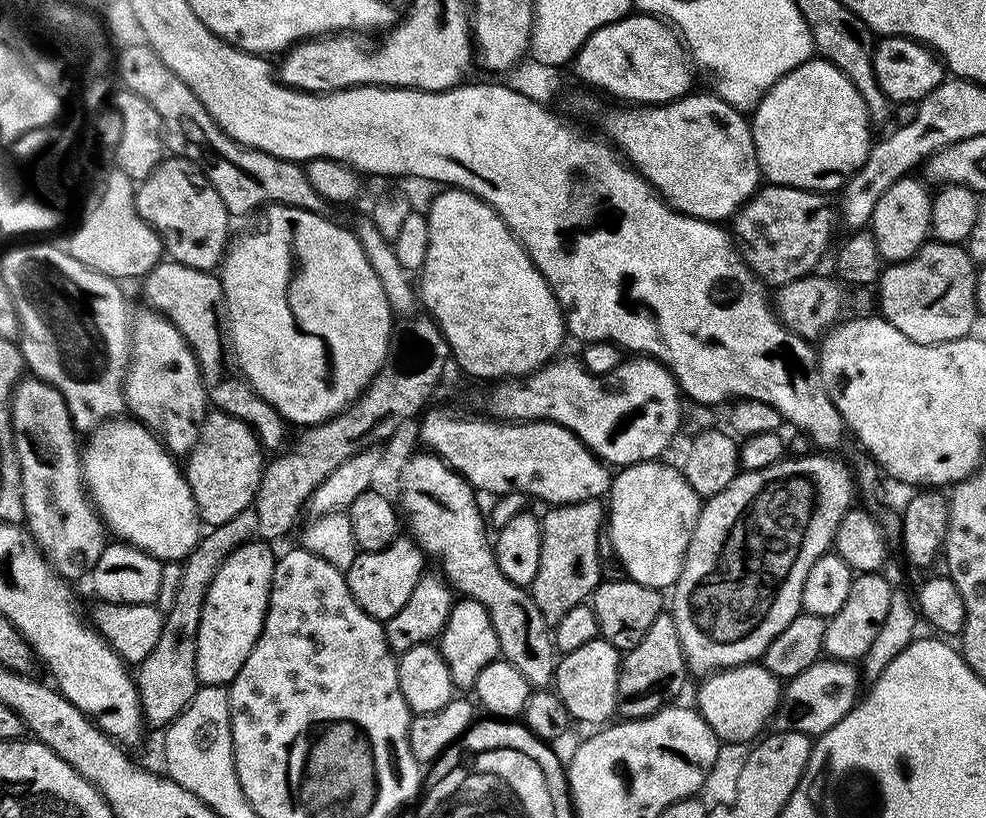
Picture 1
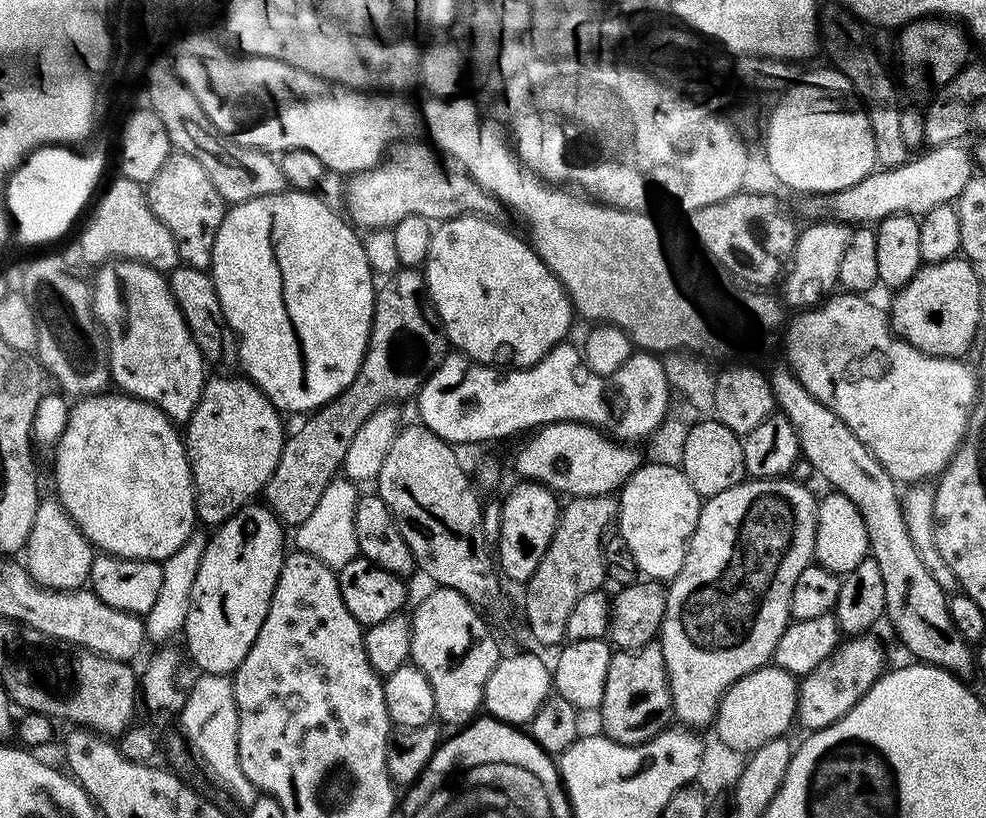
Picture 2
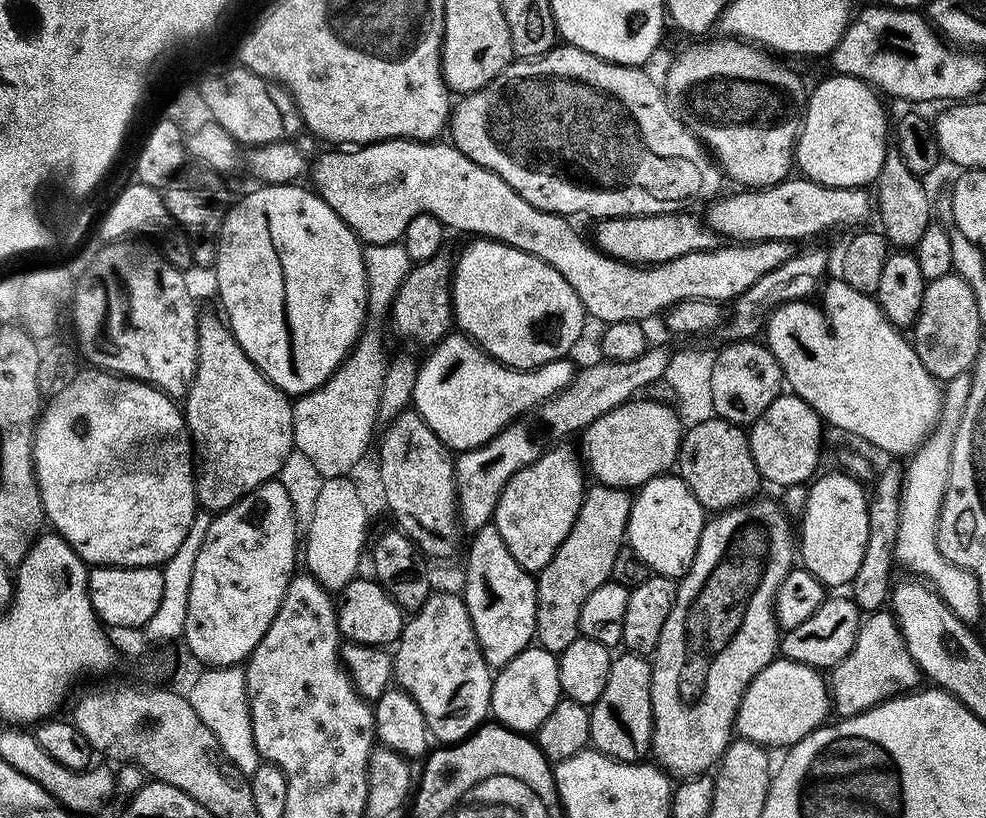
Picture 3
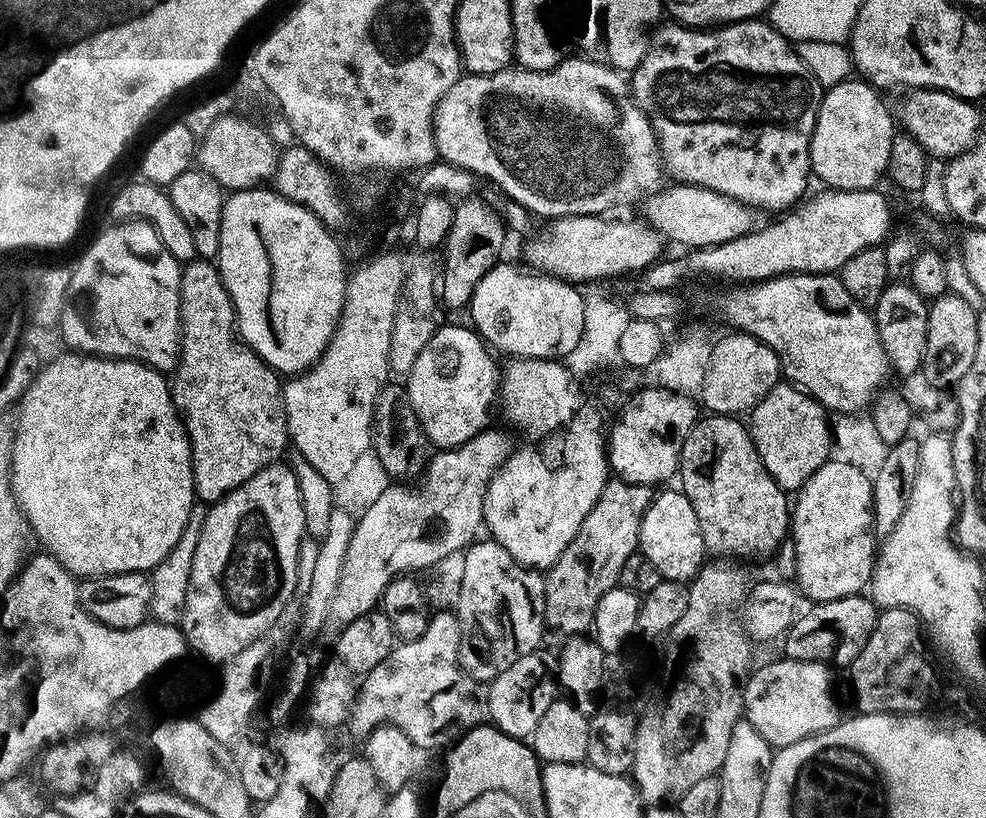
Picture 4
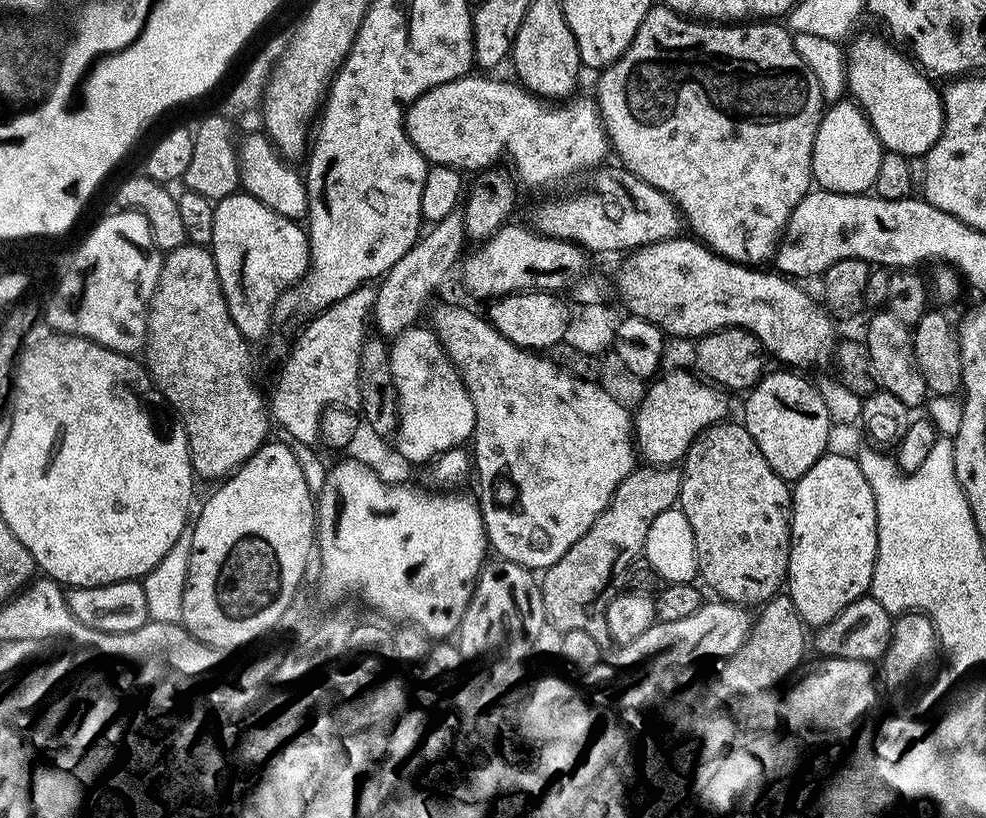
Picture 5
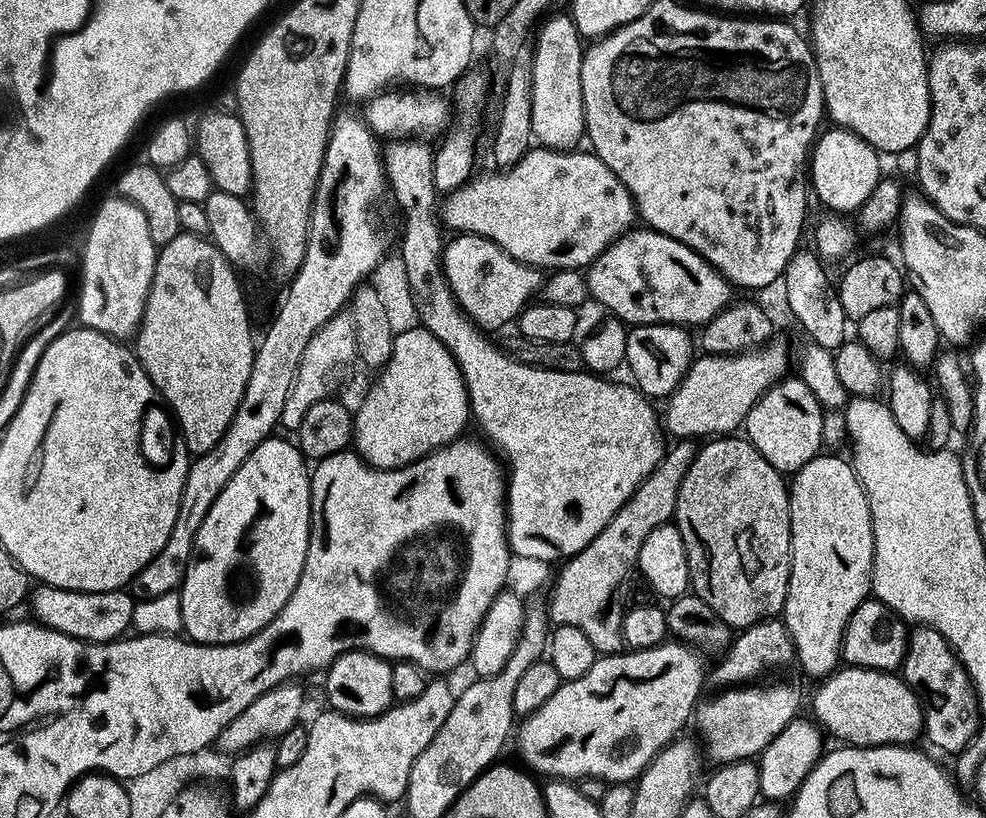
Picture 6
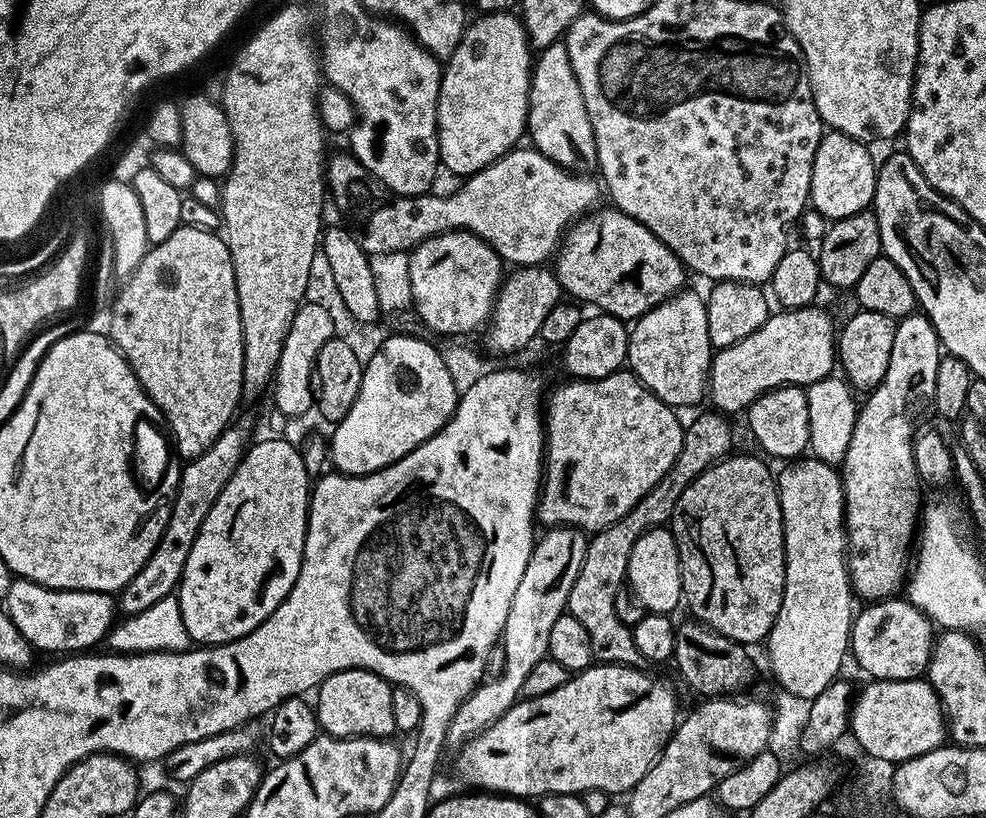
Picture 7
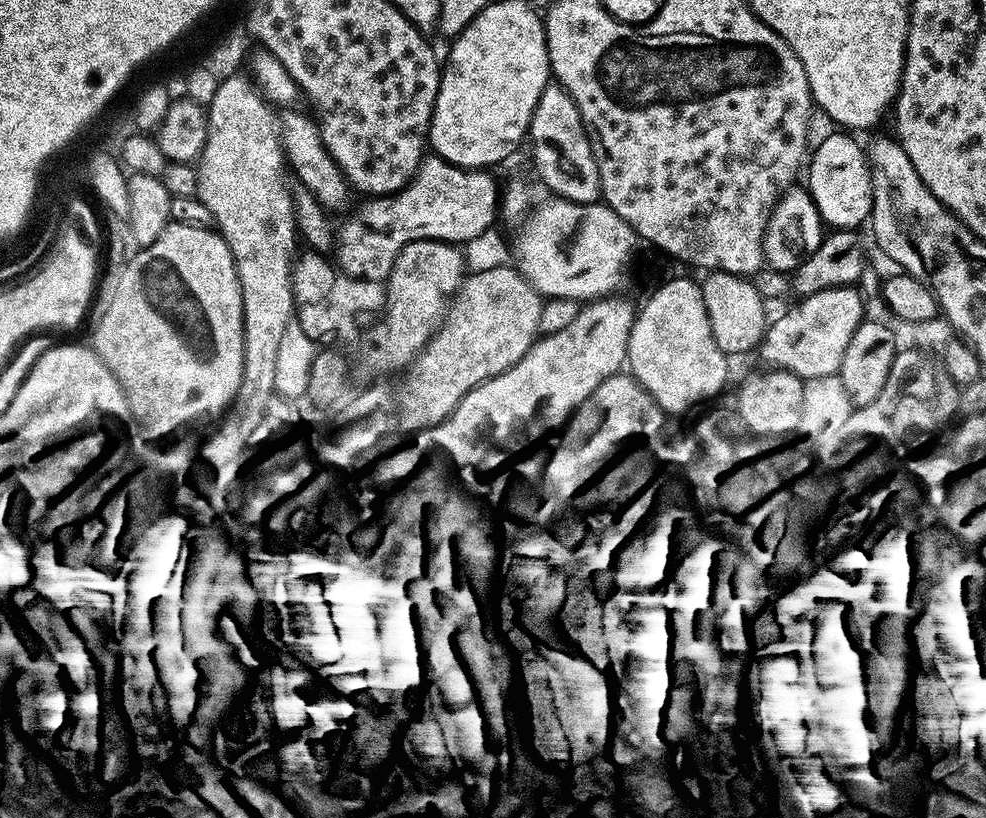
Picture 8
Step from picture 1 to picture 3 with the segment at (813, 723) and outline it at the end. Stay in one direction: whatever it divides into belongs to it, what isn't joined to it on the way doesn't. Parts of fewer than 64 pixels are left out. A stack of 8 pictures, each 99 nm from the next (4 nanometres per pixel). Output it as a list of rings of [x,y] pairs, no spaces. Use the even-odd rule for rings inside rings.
[[[877,610],[863,617],[860,633],[850,654],[846,654],[846,658],[831,669],[826,683],[831,707],[840,718],[856,716],[893,696],[907,694],[921,687],[922,673],[911,657],[891,611]]]

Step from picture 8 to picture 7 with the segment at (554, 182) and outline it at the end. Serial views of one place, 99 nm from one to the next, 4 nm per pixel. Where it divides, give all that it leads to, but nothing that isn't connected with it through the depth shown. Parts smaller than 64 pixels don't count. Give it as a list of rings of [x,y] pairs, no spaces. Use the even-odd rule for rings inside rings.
[[[562,42],[551,44],[535,57],[532,69],[532,89],[528,92],[527,135],[537,152],[550,158],[559,168],[567,168],[573,174],[588,174],[597,167],[596,139],[590,126],[590,114],[586,114],[586,102],[582,102],[582,90],[570,66],[566,48]]]

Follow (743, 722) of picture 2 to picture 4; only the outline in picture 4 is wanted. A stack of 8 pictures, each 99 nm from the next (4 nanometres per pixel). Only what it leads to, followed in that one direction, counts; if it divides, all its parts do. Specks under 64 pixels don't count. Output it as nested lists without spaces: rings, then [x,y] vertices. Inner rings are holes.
[[[780,658],[768,669],[757,667],[746,684],[746,719],[773,749],[779,750],[802,738],[830,730],[842,719],[840,704],[832,693],[833,669],[813,660]]]

